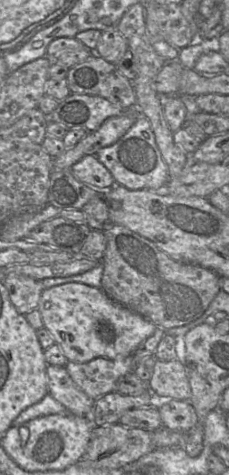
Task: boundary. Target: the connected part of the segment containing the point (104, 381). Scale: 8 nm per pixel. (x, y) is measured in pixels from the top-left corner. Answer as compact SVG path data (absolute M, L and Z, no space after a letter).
M127 355L113 359L95 358L85 363L69 361L64 368L85 394L97 399L115 392L118 381L132 373L132 358L132 355Z

